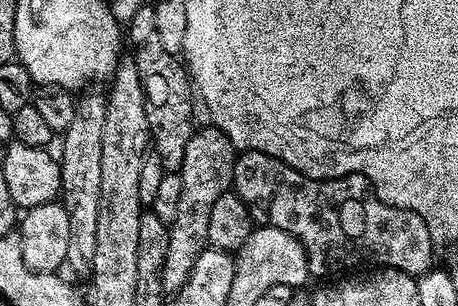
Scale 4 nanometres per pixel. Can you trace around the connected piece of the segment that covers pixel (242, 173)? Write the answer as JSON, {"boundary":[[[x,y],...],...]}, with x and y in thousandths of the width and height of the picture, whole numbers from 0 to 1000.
{"boundary":[[[528,497],[509,533],[507,627],[531,650],[548,716],[563,735],[598,735],[609,755],[627,755],[666,810],[675,889],[686,908],[762,879],[808,853],[814,873],[876,879],[882,892],[921,899],[948,876],[950,804],[932,729],[906,690],[867,683],[836,663],[814,627],[812,601],[790,565],[762,565],[755,578],[729,578],[721,592],[690,592],[600,520],[581,500]]]}

